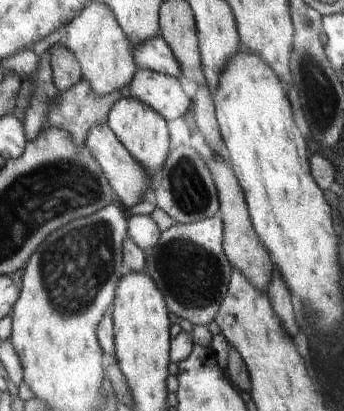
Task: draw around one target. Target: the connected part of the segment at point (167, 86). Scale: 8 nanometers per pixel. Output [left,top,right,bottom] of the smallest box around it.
[128,65,191,120]

